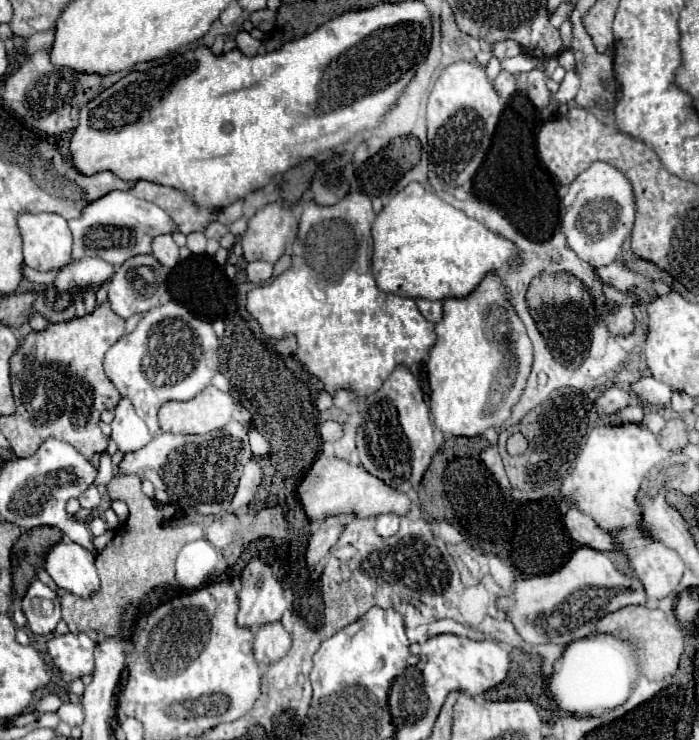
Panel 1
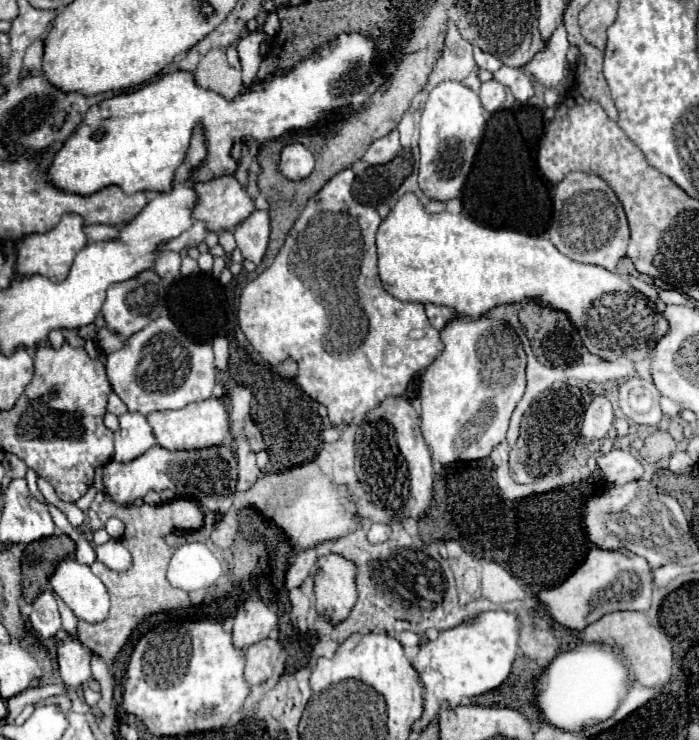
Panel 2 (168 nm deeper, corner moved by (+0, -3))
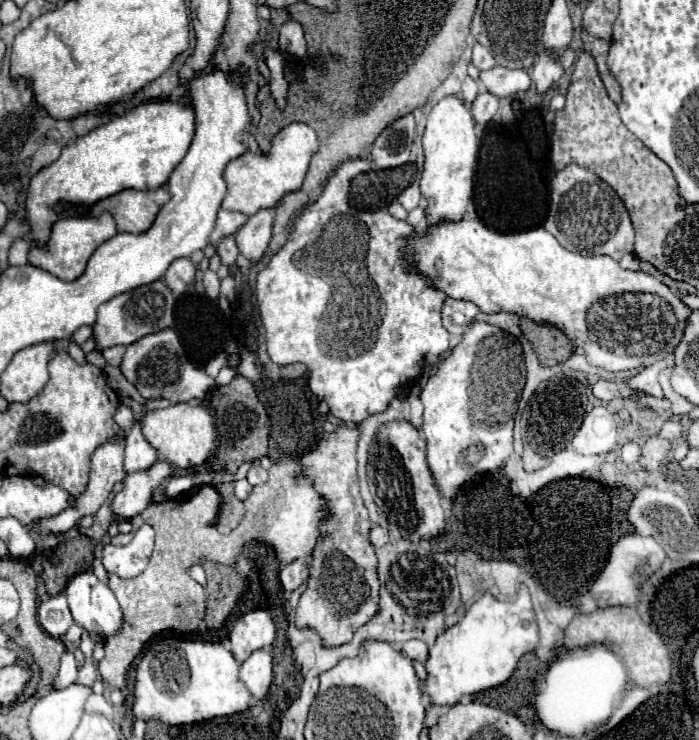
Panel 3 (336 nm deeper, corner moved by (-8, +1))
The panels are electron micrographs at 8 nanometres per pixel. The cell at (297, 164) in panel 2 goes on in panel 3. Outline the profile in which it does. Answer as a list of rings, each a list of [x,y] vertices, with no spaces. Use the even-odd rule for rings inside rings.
[[[290,124],[274,136],[268,156],[246,152],[234,158],[224,170],[228,192],[222,200],[222,208],[232,212],[242,212],[246,216],[254,216],[262,208],[276,206],[284,194],[294,192],[302,186],[304,176],[308,172],[308,164],[312,156],[318,152],[318,148],[320,148],[318,136],[310,126]]]

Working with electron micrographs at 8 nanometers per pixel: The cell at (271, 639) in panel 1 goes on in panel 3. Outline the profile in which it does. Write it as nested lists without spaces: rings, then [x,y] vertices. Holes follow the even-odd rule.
[[[260,648],[252,652],[240,666],[240,680],[244,680],[252,696],[264,698],[272,684],[272,650]]]

